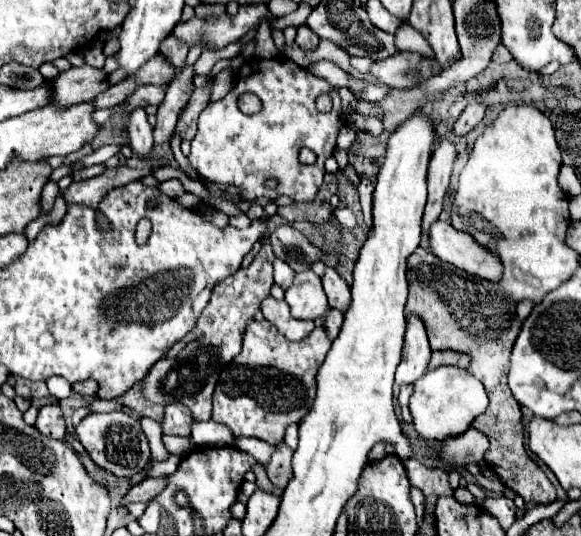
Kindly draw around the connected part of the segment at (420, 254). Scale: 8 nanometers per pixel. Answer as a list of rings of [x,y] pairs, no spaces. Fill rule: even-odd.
[[[416,248],[414,254],[408,258],[408,282],[410,296],[404,314],[420,316],[420,320],[426,326],[432,350],[452,348],[458,352],[468,352],[468,356],[472,356],[468,372],[476,376],[486,388],[490,406],[472,422],[472,426],[484,432],[490,440],[486,464],[500,476],[502,484],[512,488],[518,496],[522,496],[526,504],[554,502],[556,488],[524,450],[520,404],[510,394],[506,382],[508,356],[522,326],[522,322],[516,316],[516,304],[512,304],[512,300],[508,300],[508,296],[504,296],[504,292],[500,292],[500,288],[496,288],[494,282],[458,272],[456,268],[444,264],[424,248]]]

